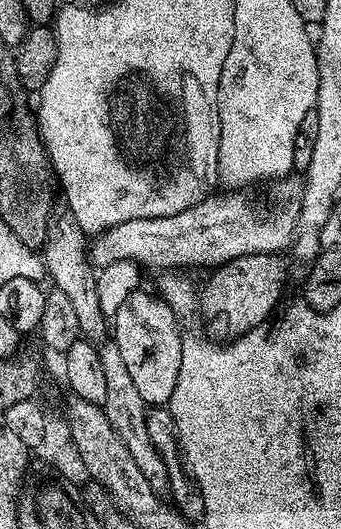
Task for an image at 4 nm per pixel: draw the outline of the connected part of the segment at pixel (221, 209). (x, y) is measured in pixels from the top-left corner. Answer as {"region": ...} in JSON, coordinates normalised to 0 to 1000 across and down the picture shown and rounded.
{"region":[[[660,363],[672,367],[636,367],[628,374],[592,372],[569,389],[537,401],[513,403],[499,412],[411,412],[378,416],[361,423],[337,423],[320,435],[282,444],[258,467],[261,493],[276,505],[305,507],[340,495],[396,495],[437,503],[484,503],[472,507],[543,507],[569,495],[589,503],[598,495],[622,499],[657,499],[689,488],[716,488],[721,480],[798,480],[824,476],[856,459],[877,433],[877,405],[868,395],[836,389],[804,405],[774,412],[742,391],[730,374],[716,374],[707,363]]]}

